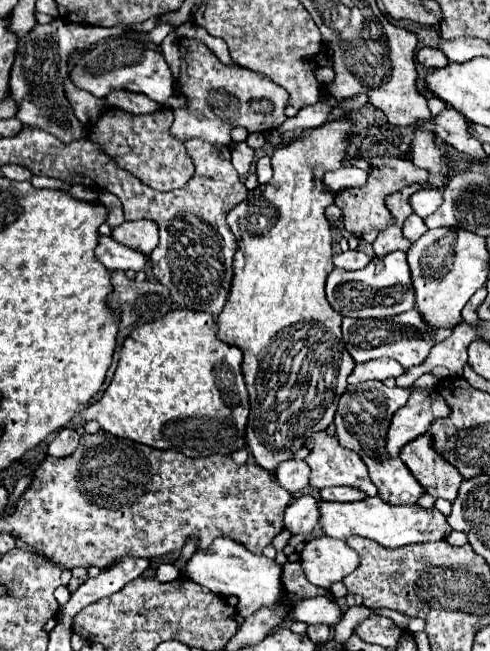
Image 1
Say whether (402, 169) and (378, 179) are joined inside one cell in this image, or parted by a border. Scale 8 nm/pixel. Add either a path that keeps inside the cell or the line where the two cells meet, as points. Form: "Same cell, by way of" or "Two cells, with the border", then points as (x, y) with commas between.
Same cell, by way of (390, 177)

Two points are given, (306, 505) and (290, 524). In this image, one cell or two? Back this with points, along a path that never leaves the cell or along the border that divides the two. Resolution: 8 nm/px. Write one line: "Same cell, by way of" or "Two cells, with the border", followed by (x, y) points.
Same cell, by way of (295, 516)

